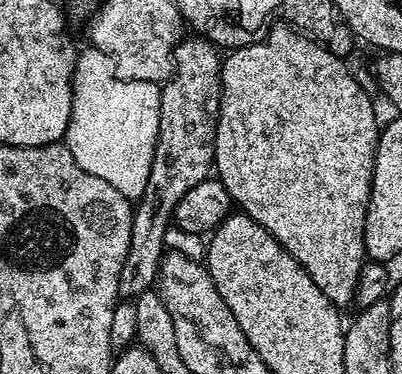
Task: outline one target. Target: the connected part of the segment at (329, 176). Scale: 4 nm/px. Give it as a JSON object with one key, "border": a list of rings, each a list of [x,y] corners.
{"border":[[[279,23],[276,29],[269,30],[264,41],[255,39],[250,45],[242,45],[240,49],[230,50],[221,61],[221,80],[223,92],[219,95],[214,172],[221,178],[232,202],[242,212],[249,214],[258,225],[265,227],[265,231],[269,231],[269,235],[273,235],[273,239],[277,239],[277,243],[281,243],[281,247],[285,247],[285,251],[289,251],[289,255],[293,255],[293,259],[297,259],[297,263],[301,263],[301,267],[309,271],[309,279],[313,279],[313,283],[317,283],[317,287],[325,291],[325,299],[340,307],[352,304],[355,301],[359,272],[363,270],[365,264],[363,248],[365,215],[371,198],[375,147],[379,143],[381,132],[380,122],[375,122],[376,102],[369,95],[365,95],[365,91],[361,91],[357,79],[353,79],[350,64],[344,58],[330,53],[324,45],[287,23]]]}

